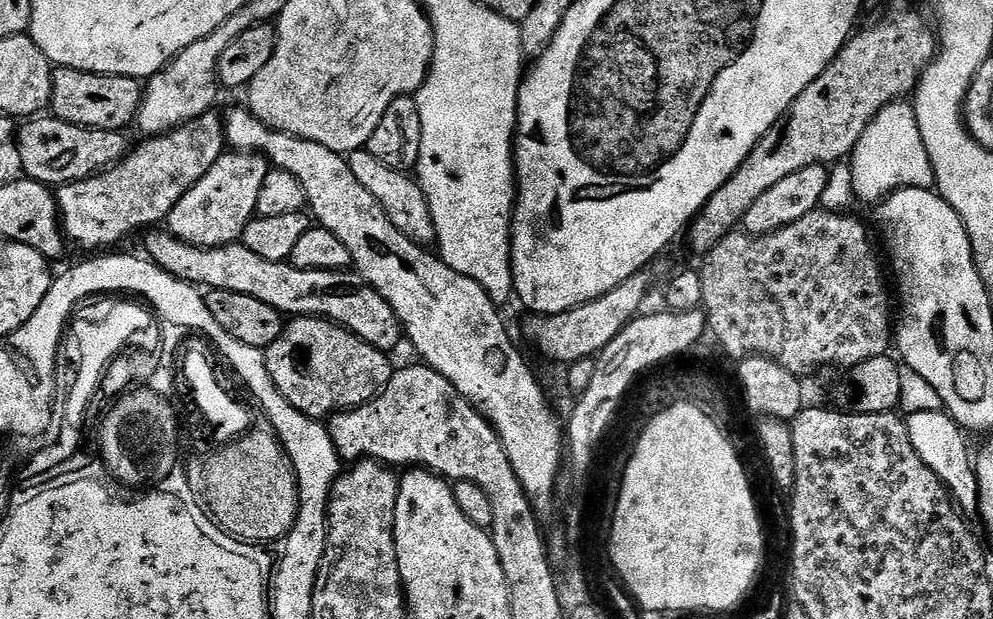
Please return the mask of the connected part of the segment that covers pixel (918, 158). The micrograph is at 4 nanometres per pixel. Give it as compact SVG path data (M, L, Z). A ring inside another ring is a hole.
M904 100L892 101L866 126L850 155L852 191L855 199L883 201L901 188L931 189L936 179L918 130L915 107Z

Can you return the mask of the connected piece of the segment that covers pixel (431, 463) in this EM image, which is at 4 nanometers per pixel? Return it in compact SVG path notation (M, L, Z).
M425 364L408 366L400 370L398 368L377 397L365 404L334 412L329 417L328 429L333 447L338 448L336 450L345 461L354 462L366 457L388 466L408 464L404 466L423 467L454 482L475 482L485 492L490 504L500 500L500 496L504 496L504 500L513 500L514 504L520 504L520 508L524 508L527 502L520 500L524 489L516 479L496 429L479 409L459 394L448 379Z

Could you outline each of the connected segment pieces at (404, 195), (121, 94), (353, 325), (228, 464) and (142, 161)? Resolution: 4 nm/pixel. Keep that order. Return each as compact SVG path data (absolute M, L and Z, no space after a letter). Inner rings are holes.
M363 147L347 153L346 159L352 174L368 192L373 194L373 198L379 203L394 228L421 245L431 245L436 240L436 227L433 226L429 204L425 200L424 191L420 188L417 179L401 169L398 171L388 168L369 150Z
M59 67L53 81L50 108L55 117L80 127L121 131L124 126L135 121L143 93L141 81L137 77L125 76L123 73L106 76Z
M160 230L148 232L147 255L160 268L165 268L172 276L193 286L208 284L209 289L251 292L252 296L275 306L281 314L319 314L348 329L361 340L367 340L369 344L385 346L396 340L398 328L393 320L392 308L373 287L361 286L357 292L327 292L324 288L312 288L312 280L308 277L311 275L307 271L297 270L284 262L264 260L241 242L225 244L223 247L200 247L180 240L168 230L156 231Z
M252 426L213 451L208 476L202 472L198 476L200 503L208 500L208 508L232 528L232 536L245 542L287 537L297 525L301 510L302 489L292 459L271 427L263 427Z
M197 118L171 131L147 137L138 148L133 147L115 164L84 180L61 185L57 189L56 197L62 228L67 237L86 248L102 250L105 249L102 247L114 245L138 228L163 223L177 202L206 175L223 153L223 135L219 131L216 133L210 128L204 128L204 122L203 119Z

